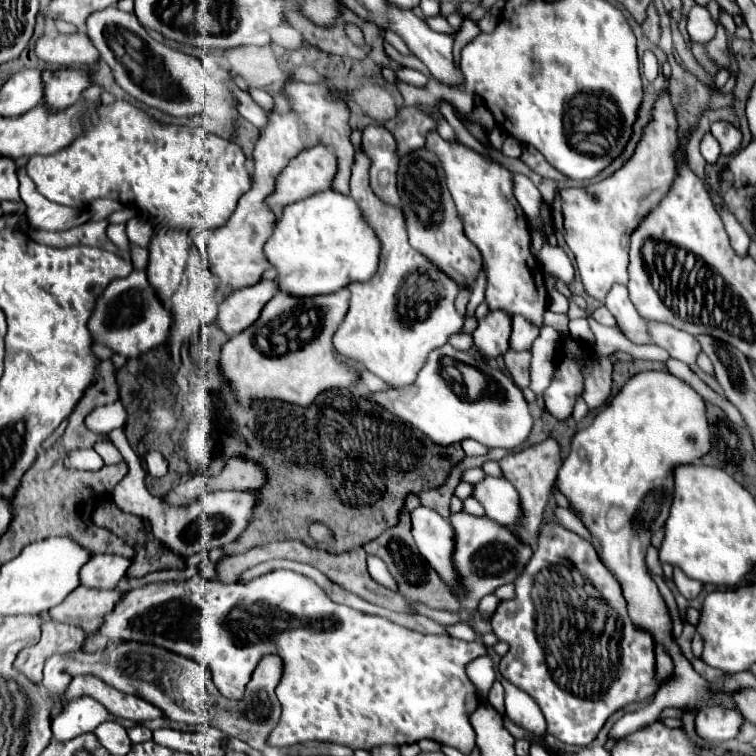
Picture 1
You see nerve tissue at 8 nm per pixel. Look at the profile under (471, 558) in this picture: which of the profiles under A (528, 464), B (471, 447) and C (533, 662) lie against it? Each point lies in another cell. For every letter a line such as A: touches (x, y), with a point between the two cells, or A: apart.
A: touches (520, 536)
B: apart
C: touches (526, 565)

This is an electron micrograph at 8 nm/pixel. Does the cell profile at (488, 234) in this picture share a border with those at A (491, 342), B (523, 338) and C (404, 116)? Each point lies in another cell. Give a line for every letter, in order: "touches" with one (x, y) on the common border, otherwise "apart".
A: touches (503, 309)
B: touches (527, 319)
C: touches (426, 136)

